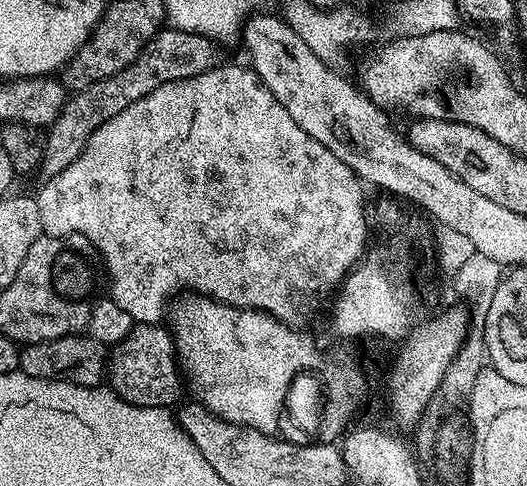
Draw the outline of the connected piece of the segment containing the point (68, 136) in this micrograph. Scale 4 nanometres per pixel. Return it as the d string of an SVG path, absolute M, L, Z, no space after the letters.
M164 27L129 67L117 71L117 75L109 75L109 79L101 79L101 83L93 83L89 87L78 90L74 95L68 96L67 103L63 107L63 114L45 133L42 176L48 178L65 171L65 167L69 167L69 163L73 163L73 159L81 155L85 143L89 143L97 127L101 127L101 123L109 123L113 115L121 115L121 111L125 111L129 103L137 103L137 99L145 99L149 91L165 83L189 79L193 75L201 75L206 69L212 68L217 61L214 48L216 49L216 46L209 37Z

